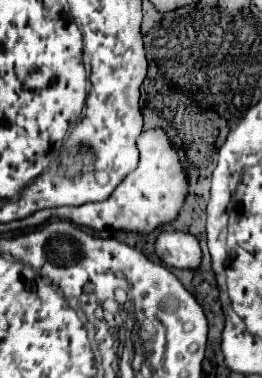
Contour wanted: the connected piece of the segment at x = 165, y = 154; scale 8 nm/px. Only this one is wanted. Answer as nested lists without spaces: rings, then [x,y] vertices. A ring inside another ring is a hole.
[[[162,129],[144,131],[138,137],[138,149],[140,149],[138,167],[124,177],[124,181],[114,189],[114,193],[106,201],[70,207],[72,223],[80,227],[92,227],[96,231],[126,229],[146,233],[166,221],[176,219],[178,209],[182,207],[184,195],[188,191],[186,173],[184,167],[178,163],[176,151],[170,147],[170,141]]]

